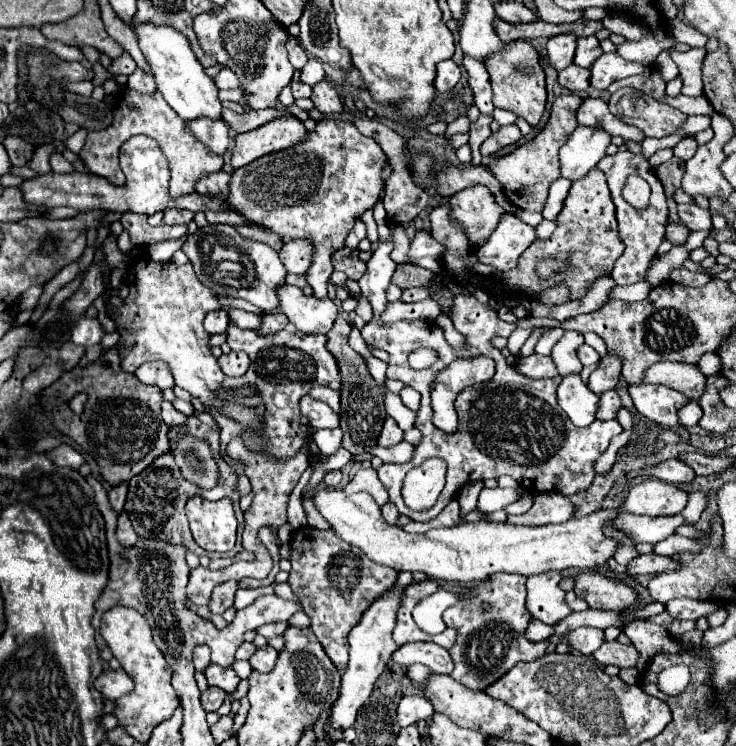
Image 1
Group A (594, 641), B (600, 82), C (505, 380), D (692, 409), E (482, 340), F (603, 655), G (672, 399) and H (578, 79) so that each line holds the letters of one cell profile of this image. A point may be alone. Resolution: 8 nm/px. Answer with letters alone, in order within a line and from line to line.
A
B
C E
D
F
G
H

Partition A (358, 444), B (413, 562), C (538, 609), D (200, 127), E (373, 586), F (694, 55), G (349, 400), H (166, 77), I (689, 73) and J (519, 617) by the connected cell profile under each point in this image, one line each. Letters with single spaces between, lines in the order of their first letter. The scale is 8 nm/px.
A G
B
C
D
E
F I
H
J

